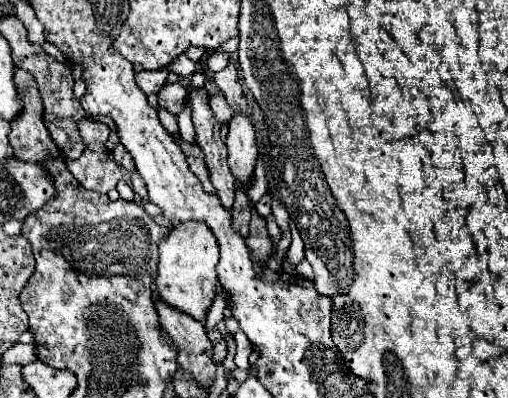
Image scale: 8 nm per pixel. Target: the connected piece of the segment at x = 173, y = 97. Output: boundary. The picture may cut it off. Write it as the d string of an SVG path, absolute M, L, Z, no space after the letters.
M178 82L174 84L166 84L160 92L158 92L158 104L162 108L166 108L172 114L178 114L182 110L182 102L186 98L186 88Z

